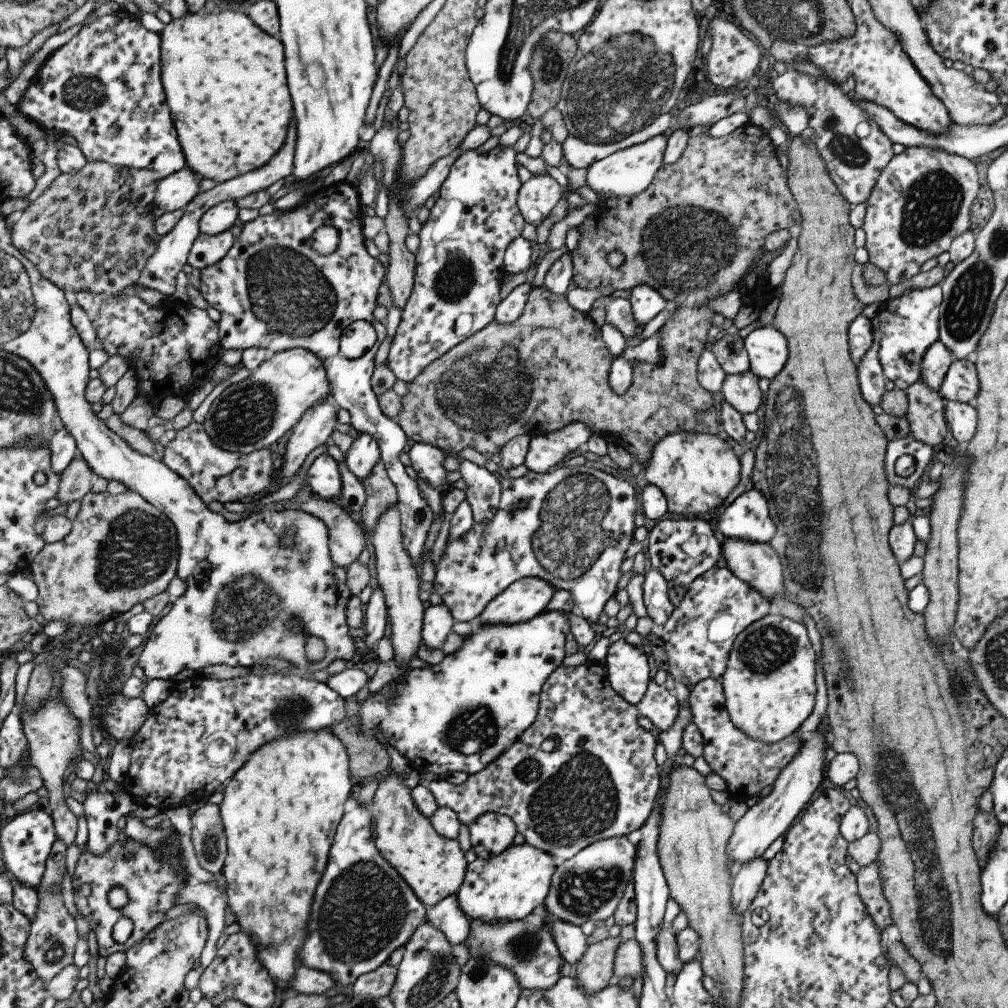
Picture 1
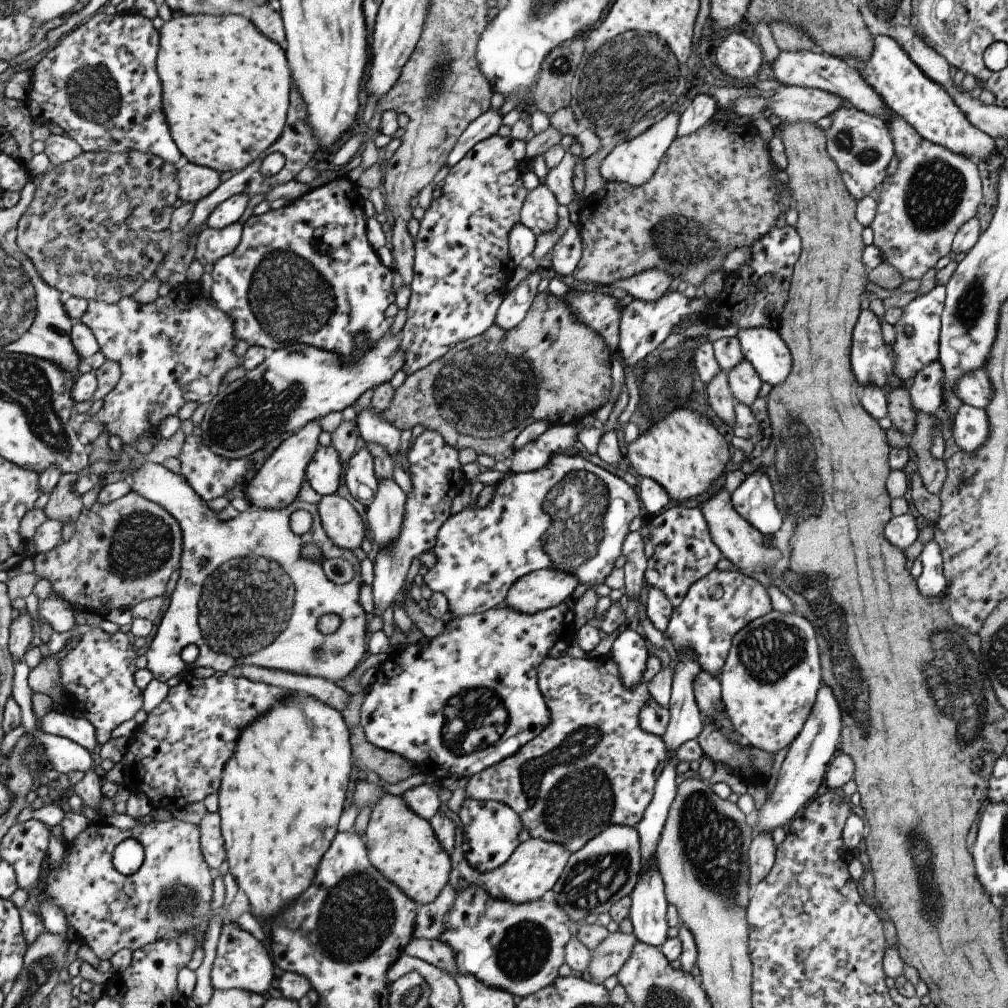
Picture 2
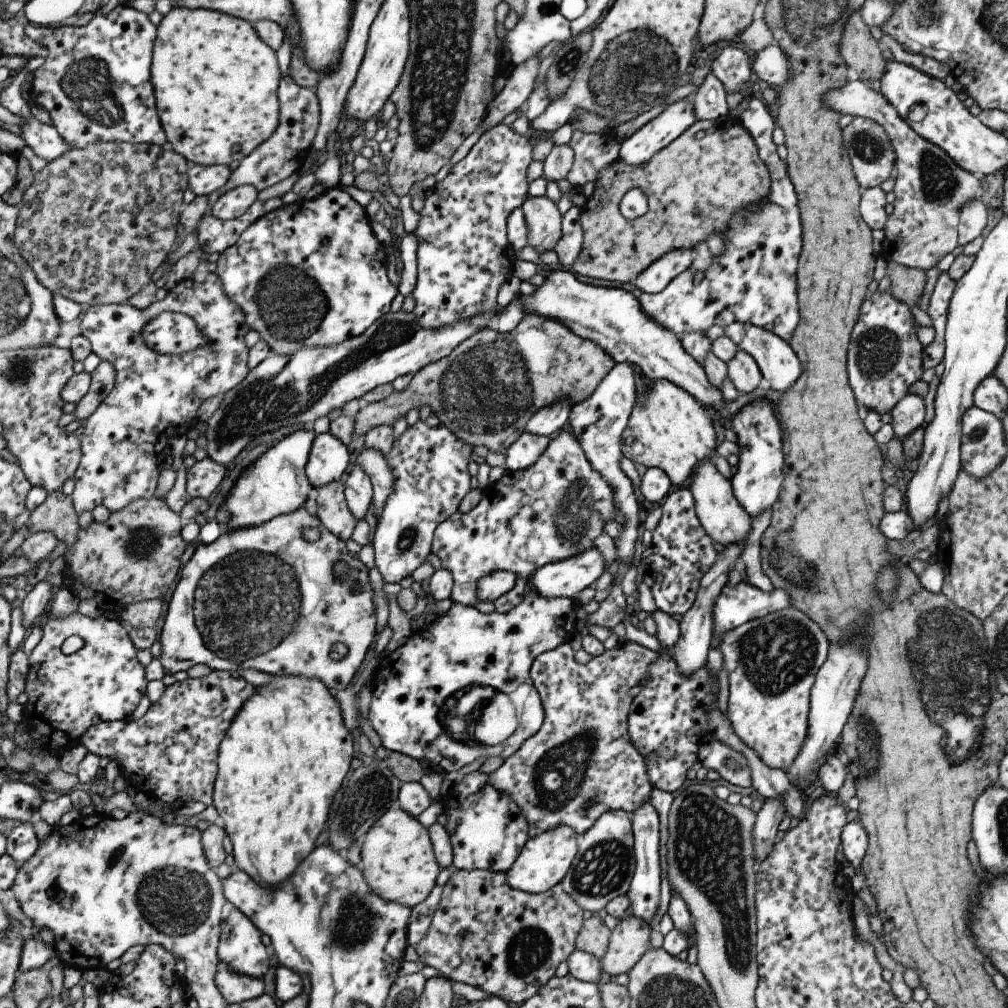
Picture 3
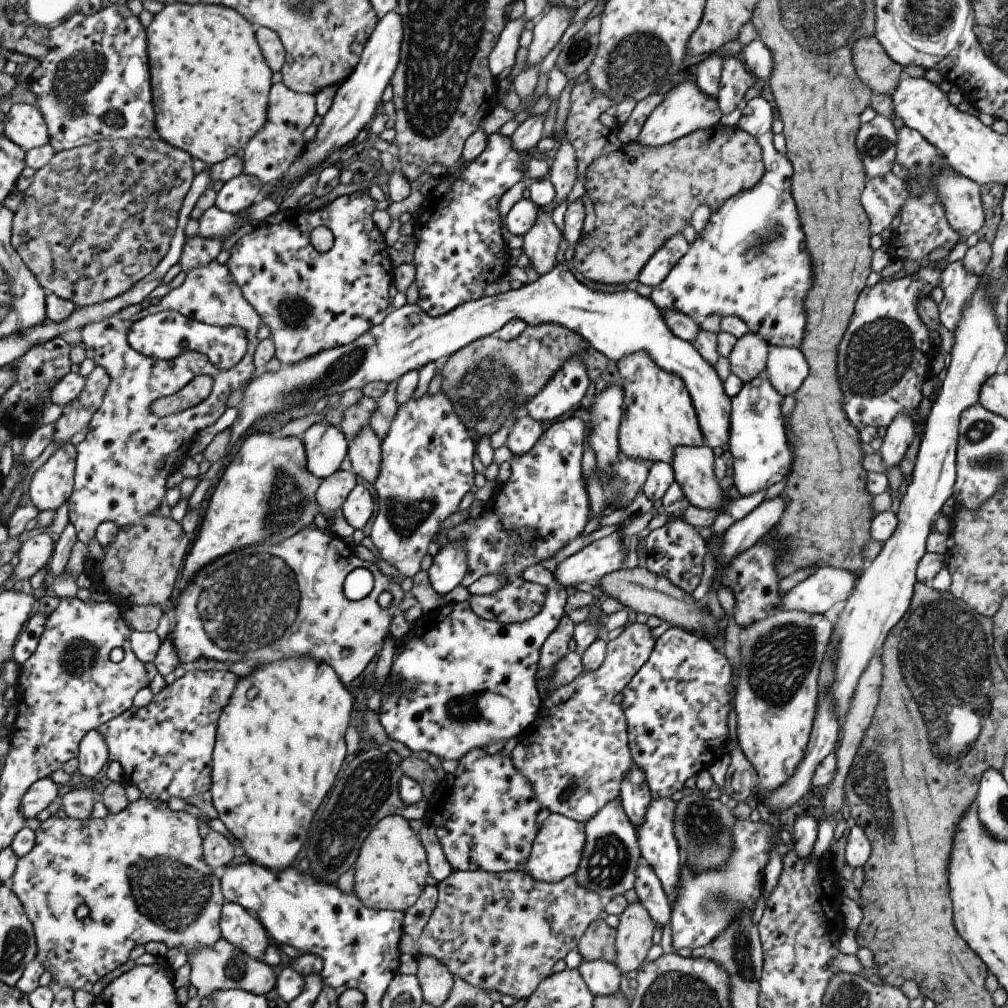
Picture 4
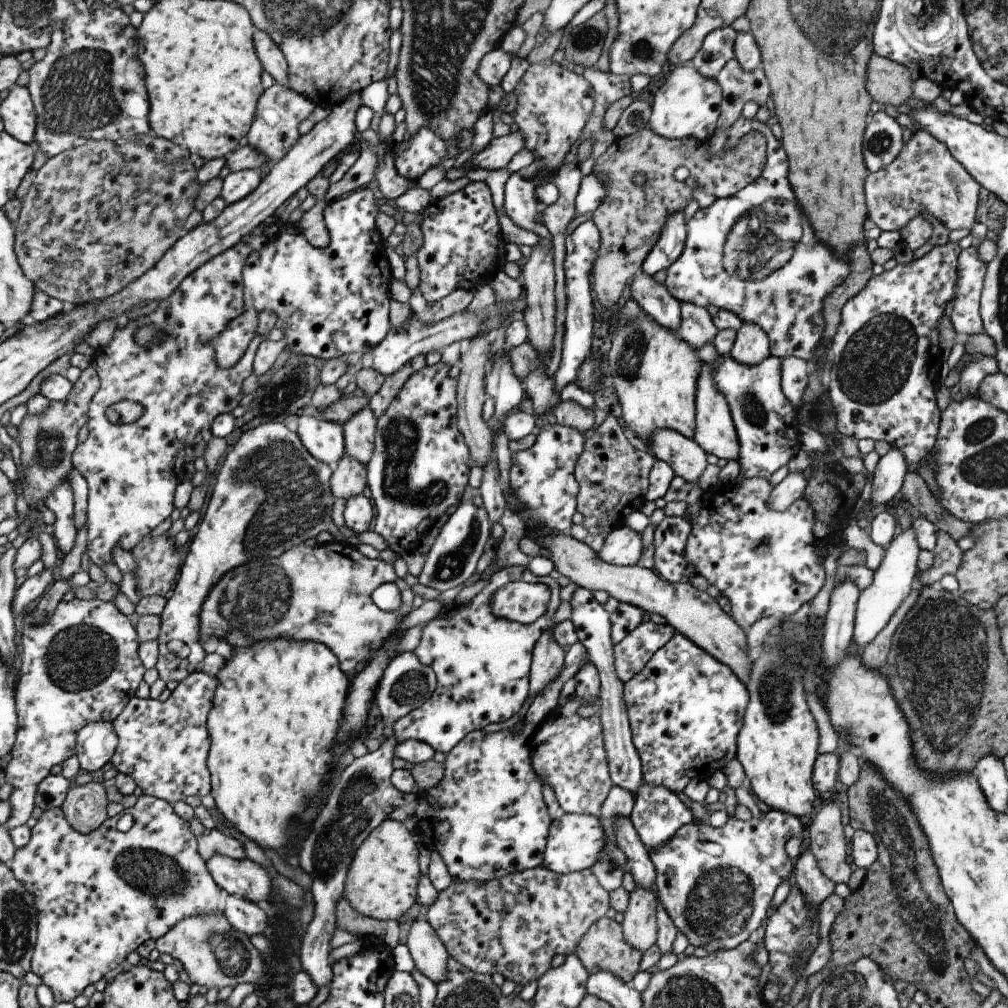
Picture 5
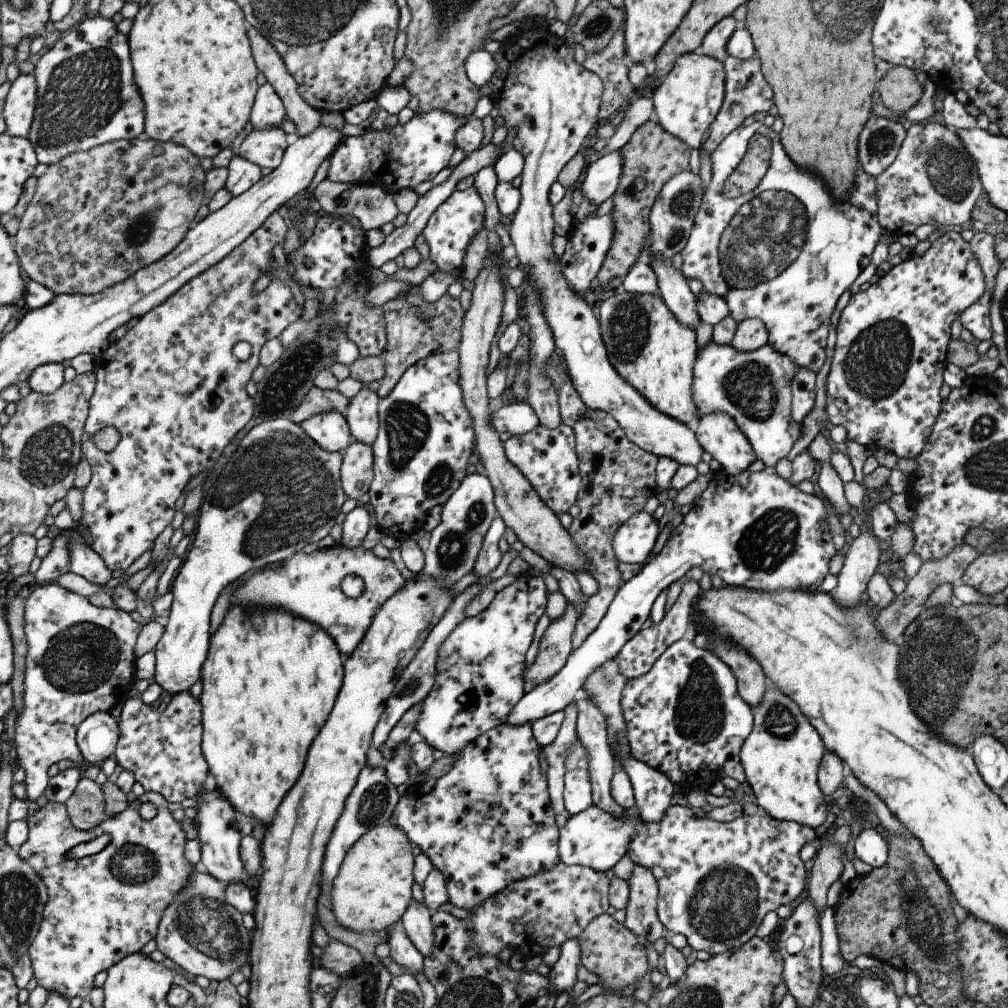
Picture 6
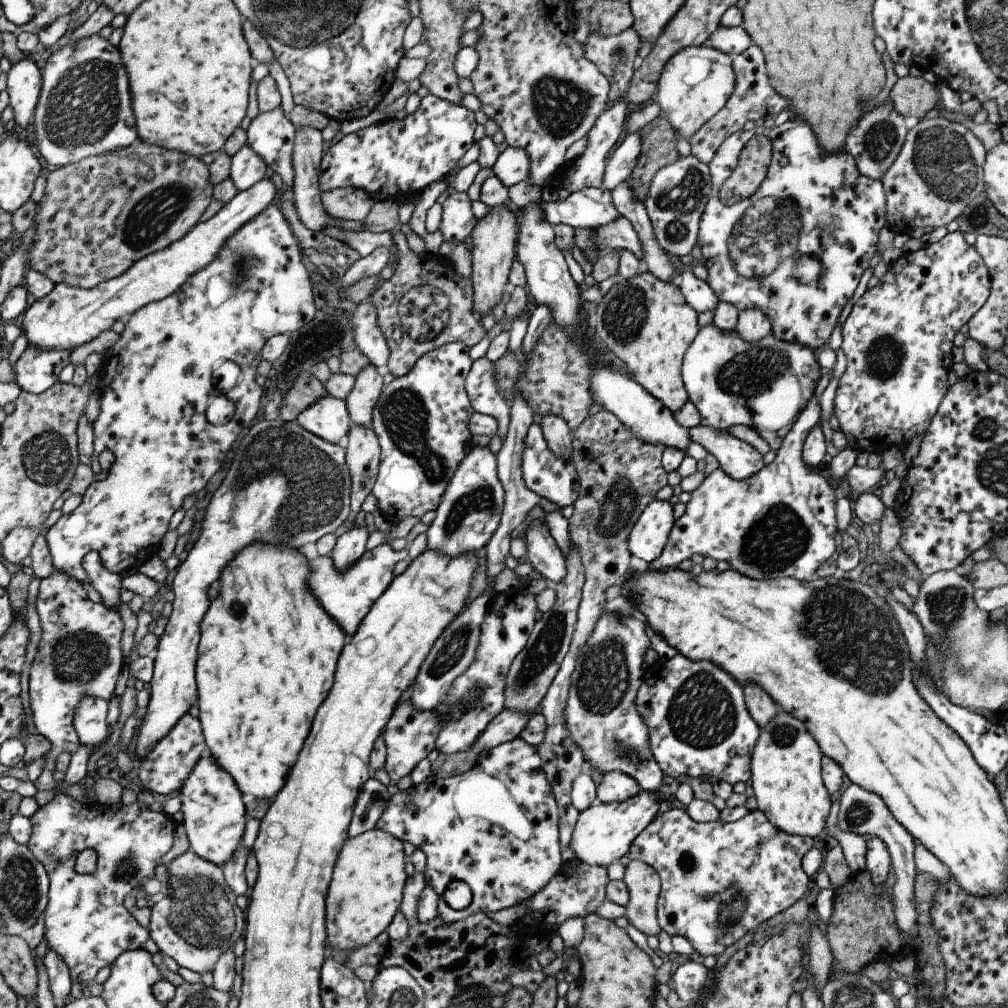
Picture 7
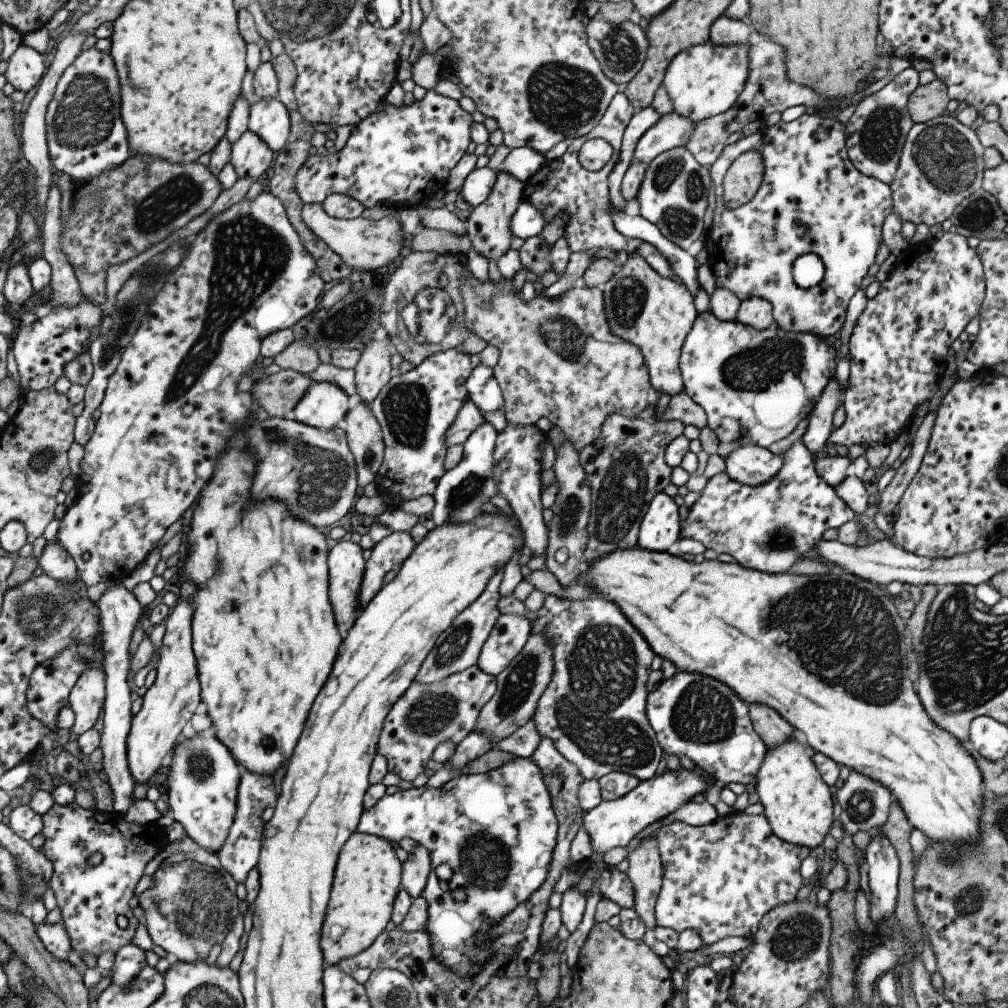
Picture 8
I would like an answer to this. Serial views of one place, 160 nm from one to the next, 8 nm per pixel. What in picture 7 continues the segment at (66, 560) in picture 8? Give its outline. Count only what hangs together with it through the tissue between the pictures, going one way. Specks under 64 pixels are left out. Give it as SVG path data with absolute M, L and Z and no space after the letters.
M54 569L40 582L36 608L41 620L42 635L29 675L30 708L33 712L35 728L39 734L49 740L51 750L45 756L42 773L34 783L38 790L53 790L59 784L53 776L53 771L57 770L57 757L66 752L73 754L81 746L81 739L75 725L77 707L80 707L80 704L89 697L109 701L114 696L113 688L121 668L119 641L123 623L117 611L89 600L82 581L59 569Z

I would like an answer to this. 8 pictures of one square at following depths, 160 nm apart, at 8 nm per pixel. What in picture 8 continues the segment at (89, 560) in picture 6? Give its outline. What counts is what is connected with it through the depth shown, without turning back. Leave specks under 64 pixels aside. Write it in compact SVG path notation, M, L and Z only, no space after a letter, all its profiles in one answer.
M120 583L107 585L105 592L96 600L99 609L100 620L100 642L102 644L103 664L105 673L104 680L104 706L99 718L98 729L100 731L100 746L102 752L102 768L105 774L111 794L112 810L124 816L129 810L129 806L135 799L133 798L134 780L130 775L126 763L126 736L130 729L132 714L129 711L133 696L127 686L127 675L130 669L129 642L133 628L139 621L143 612L143 607L133 597L131 591L127 591Z

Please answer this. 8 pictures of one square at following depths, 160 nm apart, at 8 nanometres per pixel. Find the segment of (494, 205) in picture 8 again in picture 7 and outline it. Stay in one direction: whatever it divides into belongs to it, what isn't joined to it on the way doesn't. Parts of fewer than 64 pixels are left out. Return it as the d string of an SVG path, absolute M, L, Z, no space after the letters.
M497 205L489 207L486 212L480 213L476 218L476 223L470 232L471 237L471 270L470 281L472 282L472 312L479 319L478 314L491 314L491 307L497 302L505 291L509 291L510 288L506 286L506 278L515 256L515 243L517 230L517 218L513 212L507 209L507 205Z

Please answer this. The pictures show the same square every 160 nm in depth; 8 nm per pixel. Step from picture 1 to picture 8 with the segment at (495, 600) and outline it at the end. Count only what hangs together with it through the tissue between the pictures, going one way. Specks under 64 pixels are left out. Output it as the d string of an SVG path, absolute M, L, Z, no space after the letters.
M663 491L653 496L642 516L636 546L649 552L665 552L679 538L681 526L677 508Z

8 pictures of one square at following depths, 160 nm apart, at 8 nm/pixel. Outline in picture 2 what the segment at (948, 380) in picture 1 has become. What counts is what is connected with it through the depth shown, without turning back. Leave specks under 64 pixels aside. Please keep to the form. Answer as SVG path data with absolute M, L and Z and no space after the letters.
M983 368L961 375L954 384L954 395L963 405L971 405L981 410L989 404L993 393Z

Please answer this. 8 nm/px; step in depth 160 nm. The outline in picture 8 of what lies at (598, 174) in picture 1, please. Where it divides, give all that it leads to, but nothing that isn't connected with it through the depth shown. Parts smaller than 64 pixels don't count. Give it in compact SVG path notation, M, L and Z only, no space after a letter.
M709 40L679 51L664 72L662 84L678 115L698 123L725 112L743 90L748 73L748 52L751 43L716 45Z

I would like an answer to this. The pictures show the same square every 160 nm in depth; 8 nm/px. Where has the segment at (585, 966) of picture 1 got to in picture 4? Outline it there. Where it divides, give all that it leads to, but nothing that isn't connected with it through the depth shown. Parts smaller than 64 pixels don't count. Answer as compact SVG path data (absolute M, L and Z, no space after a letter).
M639 901L626 904L618 916L614 940L616 959L613 964L622 973L637 971L642 965L645 954L652 945L654 925Z

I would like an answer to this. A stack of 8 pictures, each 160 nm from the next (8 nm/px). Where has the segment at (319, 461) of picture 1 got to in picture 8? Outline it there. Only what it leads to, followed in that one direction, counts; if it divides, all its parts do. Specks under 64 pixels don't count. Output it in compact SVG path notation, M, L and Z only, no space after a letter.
M314 382L292 408L296 421L327 430L341 426L348 411L347 395L332 382Z

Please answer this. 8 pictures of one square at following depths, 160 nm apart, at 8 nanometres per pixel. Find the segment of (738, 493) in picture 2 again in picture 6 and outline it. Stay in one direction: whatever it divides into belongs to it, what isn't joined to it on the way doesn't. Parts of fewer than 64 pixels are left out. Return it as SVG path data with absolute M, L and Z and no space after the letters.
M711 340L703 348L697 349L692 366L692 401L696 406L696 416L699 419L711 413L730 416L750 442L756 459L761 460L765 467L774 468L779 458L787 456L801 430L801 424L793 421L790 415L790 382L800 368L788 356L775 351L769 343L749 352L741 352L736 351L730 344L720 345Z

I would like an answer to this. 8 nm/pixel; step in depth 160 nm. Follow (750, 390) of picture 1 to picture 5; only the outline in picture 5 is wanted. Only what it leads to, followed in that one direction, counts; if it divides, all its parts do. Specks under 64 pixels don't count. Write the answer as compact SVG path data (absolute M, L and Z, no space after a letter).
M742 322L728 355L744 365L757 364L770 354L768 346L767 335L758 324Z

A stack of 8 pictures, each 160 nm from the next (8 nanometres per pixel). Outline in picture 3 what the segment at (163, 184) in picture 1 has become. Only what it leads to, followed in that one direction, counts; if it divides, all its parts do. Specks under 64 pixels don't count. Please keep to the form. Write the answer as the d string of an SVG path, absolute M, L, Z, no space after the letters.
M195 165L187 168L187 189L195 196L207 196L229 179L230 170L223 165Z

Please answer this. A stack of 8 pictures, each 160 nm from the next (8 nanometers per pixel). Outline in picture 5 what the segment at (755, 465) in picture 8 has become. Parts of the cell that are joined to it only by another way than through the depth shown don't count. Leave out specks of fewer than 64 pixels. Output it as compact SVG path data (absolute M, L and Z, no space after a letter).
M700 362L700 371L698 372L695 393L694 406L694 431L692 439L697 446L700 446L706 454L713 454L723 460L738 460L738 438L732 423L729 407L724 397L716 389L712 381L710 366Z

